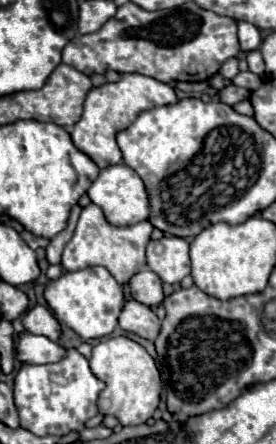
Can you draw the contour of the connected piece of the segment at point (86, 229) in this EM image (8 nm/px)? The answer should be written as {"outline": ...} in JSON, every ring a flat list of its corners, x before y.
{"outline":[[90,204,86,208,82,208,78,226,74,230,72,240,66,244,64,254,62,254,62,268,64,270,82,270,88,266,104,266,116,280,118,284,126,286,130,282,130,278,134,274,138,274,142,270,142,266,146,264,146,246,150,242,150,234,152,234,154,226,150,222,138,222,134,226,112,226,106,218,104,212]]}

